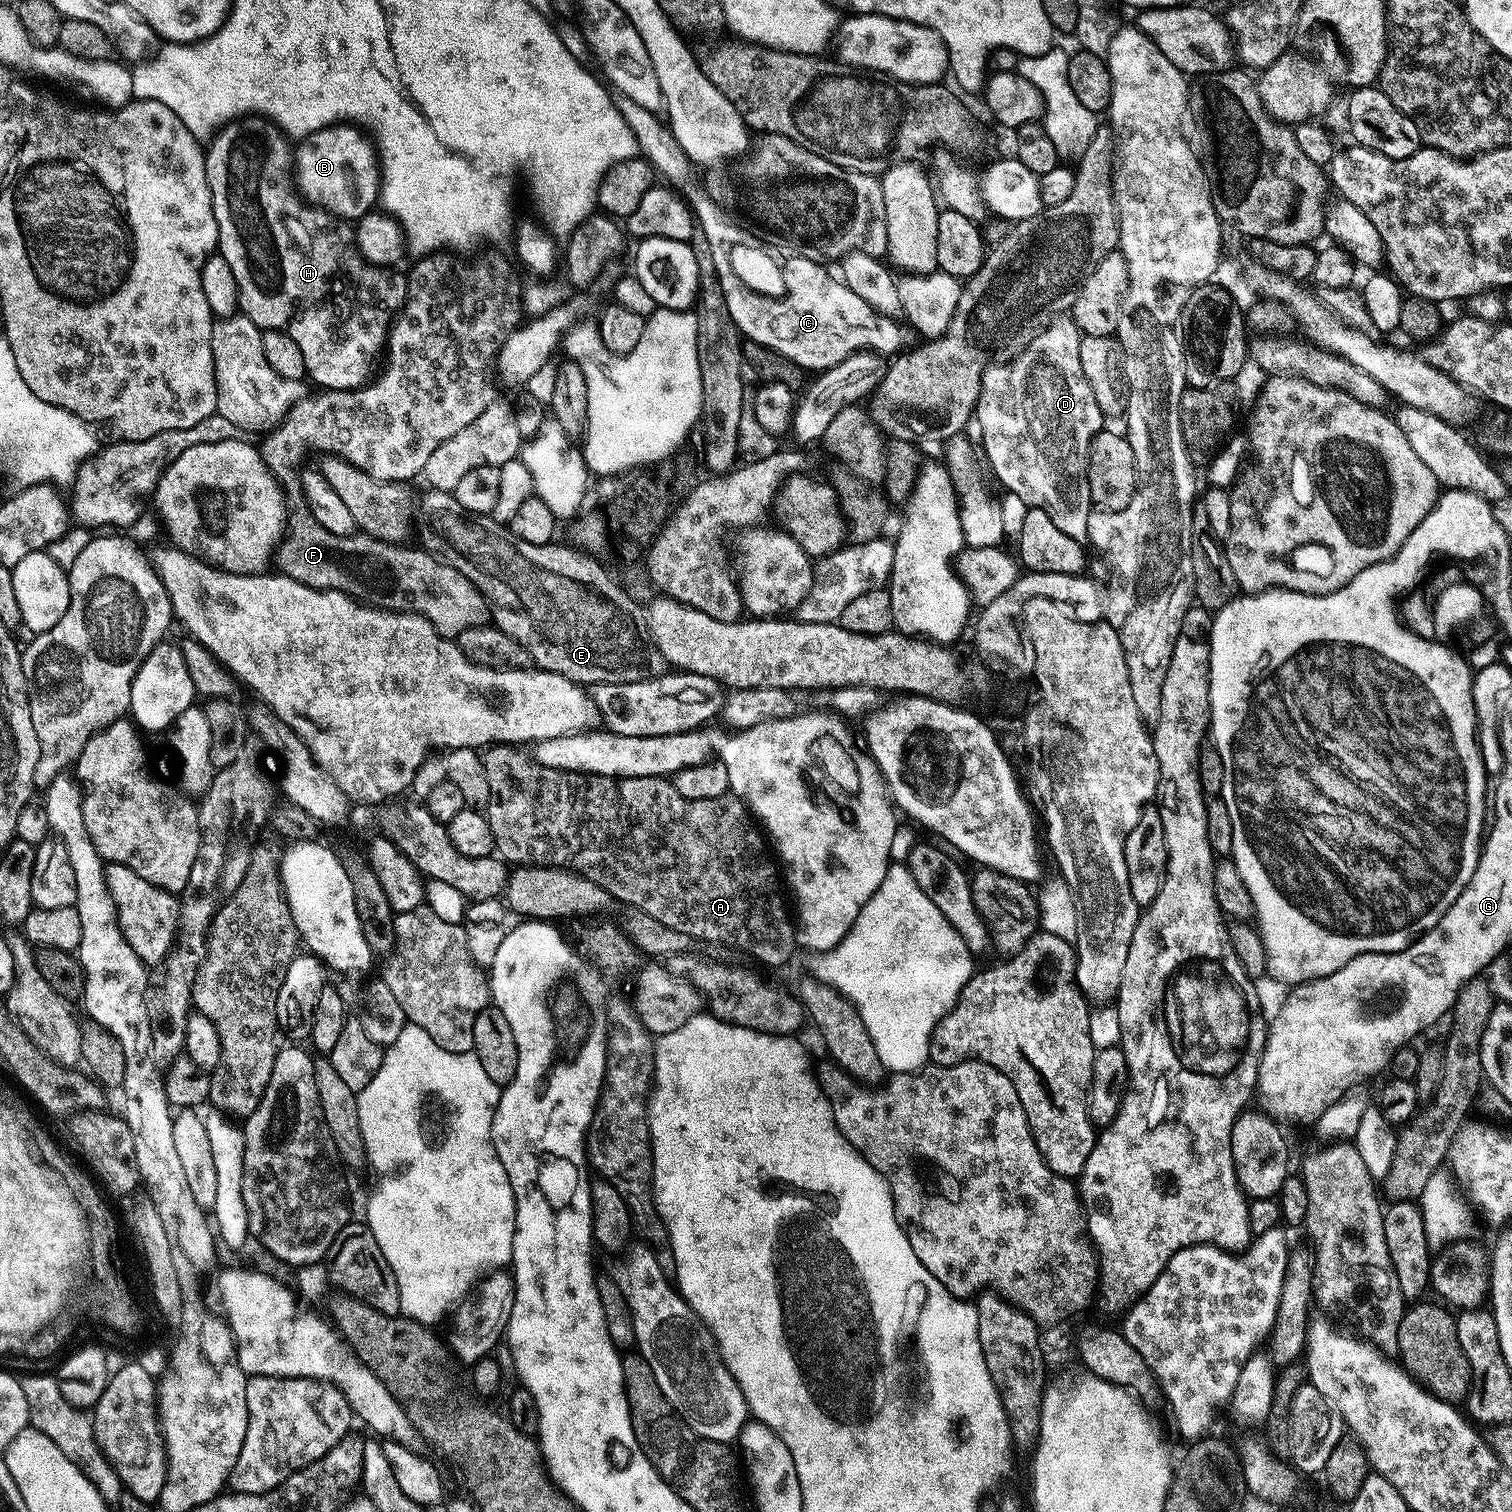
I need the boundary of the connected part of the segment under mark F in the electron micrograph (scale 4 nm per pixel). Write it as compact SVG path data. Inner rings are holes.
M297 504L287 517L286 531L274 553L274 564L283 575L311 588L335 588L357 598L365 592L373 605L414 611L428 619L441 636L449 638L475 624L489 623L487 601L453 564L420 546L404 548L367 534L332 534L314 519L307 504Z

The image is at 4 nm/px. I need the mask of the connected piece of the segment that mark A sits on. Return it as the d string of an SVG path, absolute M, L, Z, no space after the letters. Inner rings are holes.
M662 776L632 778L632 782L626 782L622 786L622 796L624 796L624 802L626 802L626 808L628 808L628 814L630 814L630 836L628 836L628 844L626 844L630 850L620 854L620 860L618 860L618 866L614 866L614 872L584 872L581 874L582 878L602 886L602 890L606 890L612 895L613 901L620 903L621 900L621 905L642 910L646 914L650 914L650 918L656 918L662 926L686 934L693 941L705 940L708 944L725 944L728 948L737 948L738 951L753 956L758 963L769 964L772 968L786 963L791 958L792 951L797 951L798 948L794 920L790 915L789 905L787 908L784 905L783 898L780 897L779 886L775 884L777 865L774 863L770 852L770 857L768 857L768 852L764 849L764 844L766 845L765 837L762 835L761 829L754 823L753 817L743 800L737 800L731 794L719 796L716 800L682 798L682 794L678 794L678 790L674 790L671 779Z

